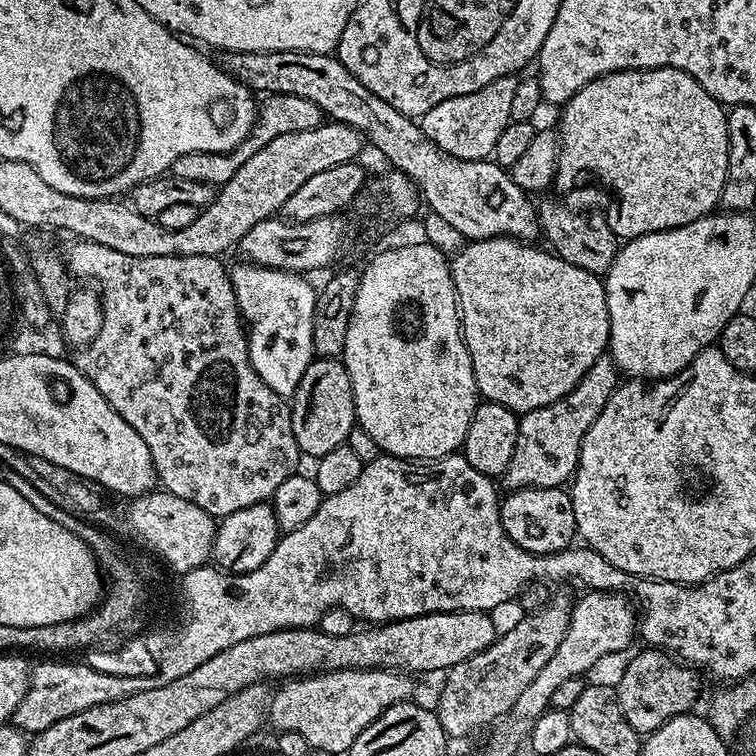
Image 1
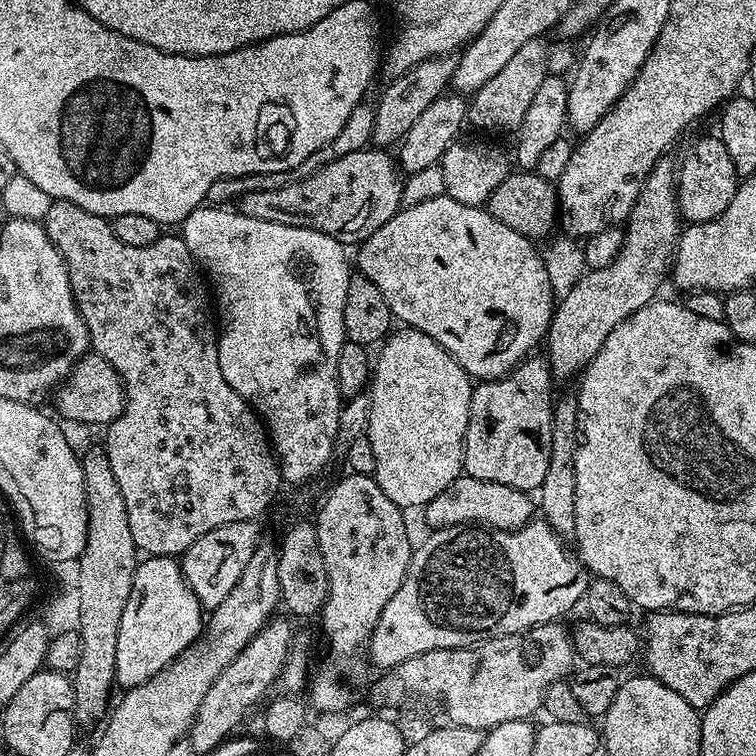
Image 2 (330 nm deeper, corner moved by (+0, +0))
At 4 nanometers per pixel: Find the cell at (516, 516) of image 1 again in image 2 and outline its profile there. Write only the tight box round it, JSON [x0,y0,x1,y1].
[422,474,538,532]

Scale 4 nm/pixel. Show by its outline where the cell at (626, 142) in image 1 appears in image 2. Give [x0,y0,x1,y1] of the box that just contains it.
[676,135,738,224]

